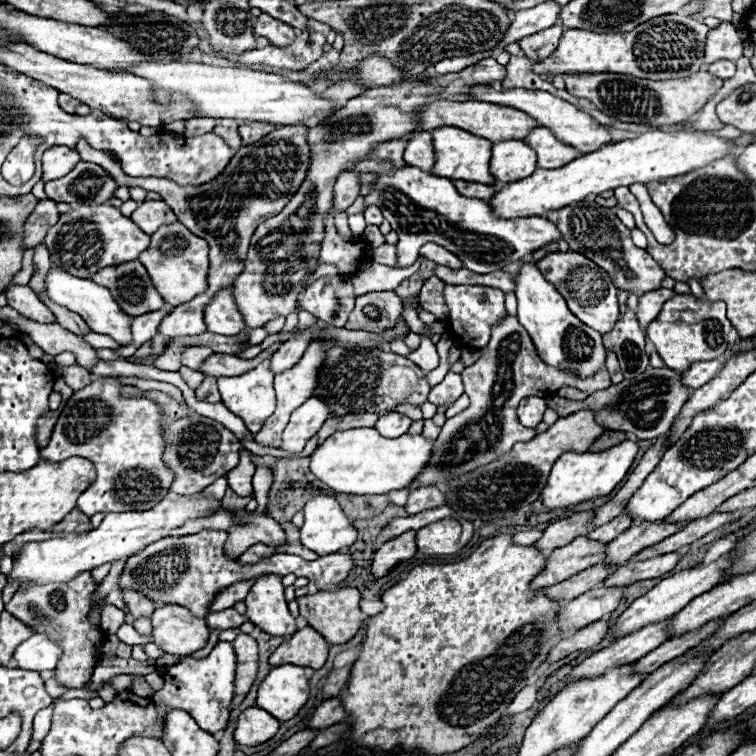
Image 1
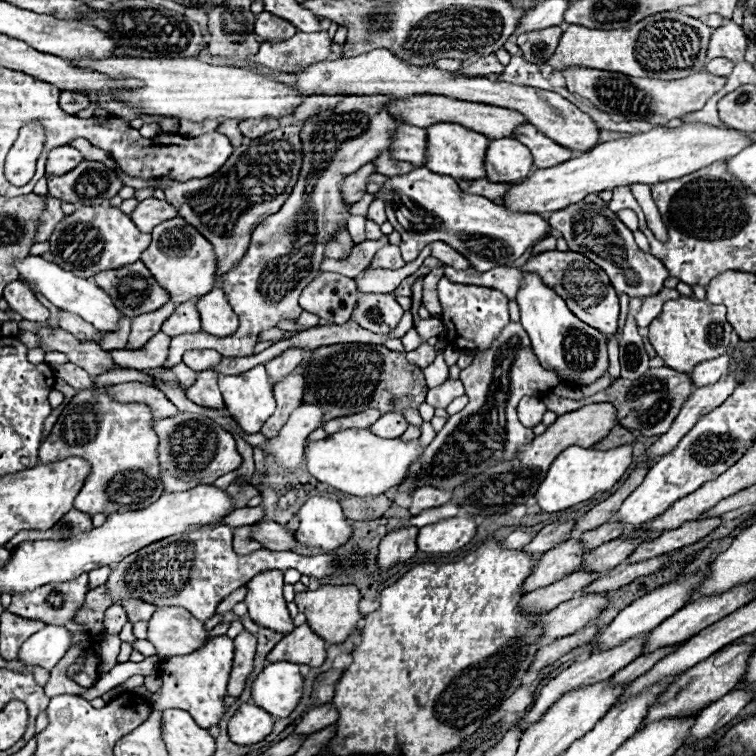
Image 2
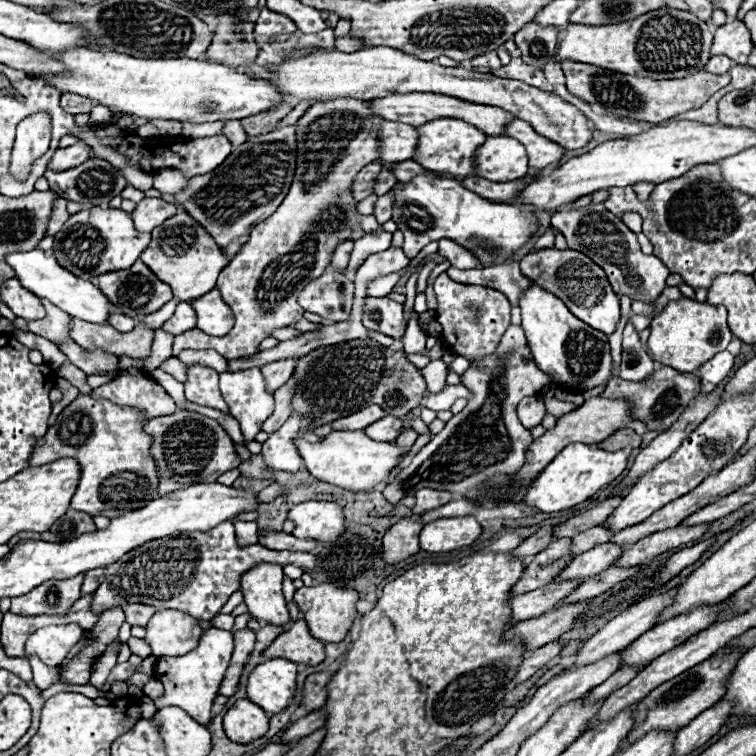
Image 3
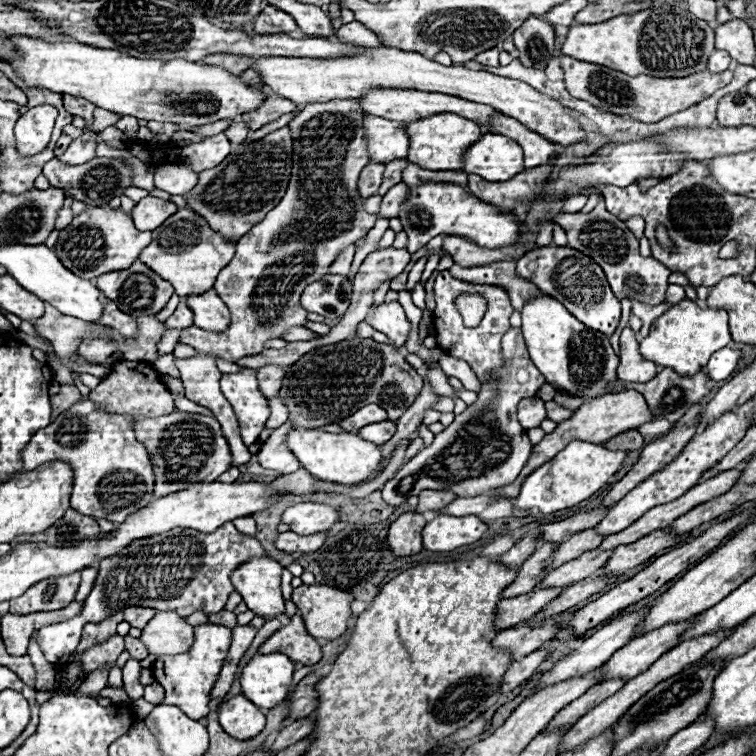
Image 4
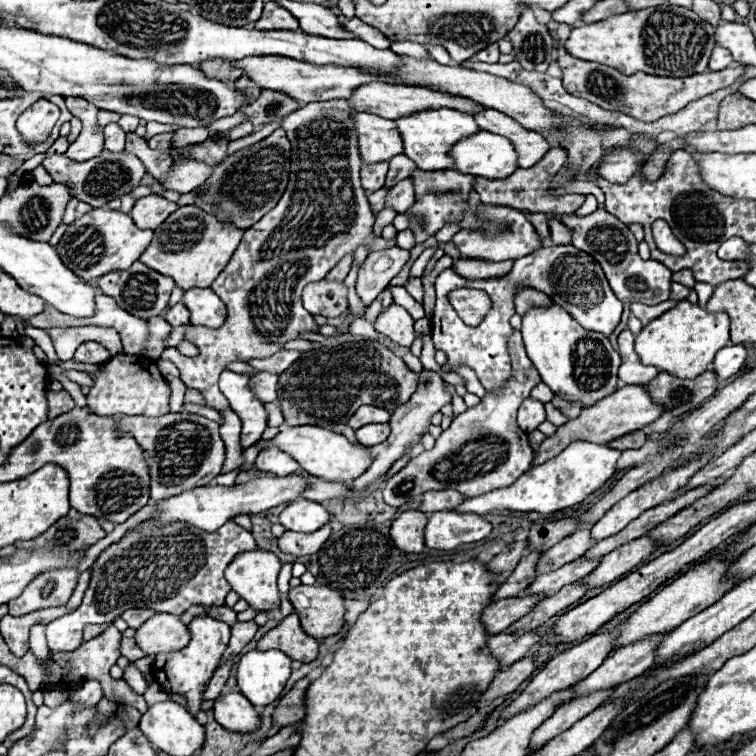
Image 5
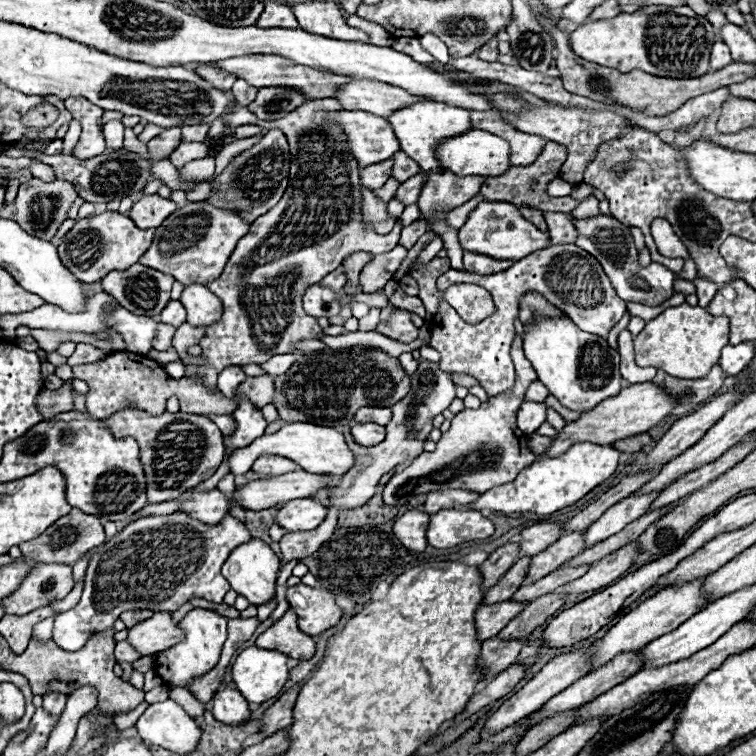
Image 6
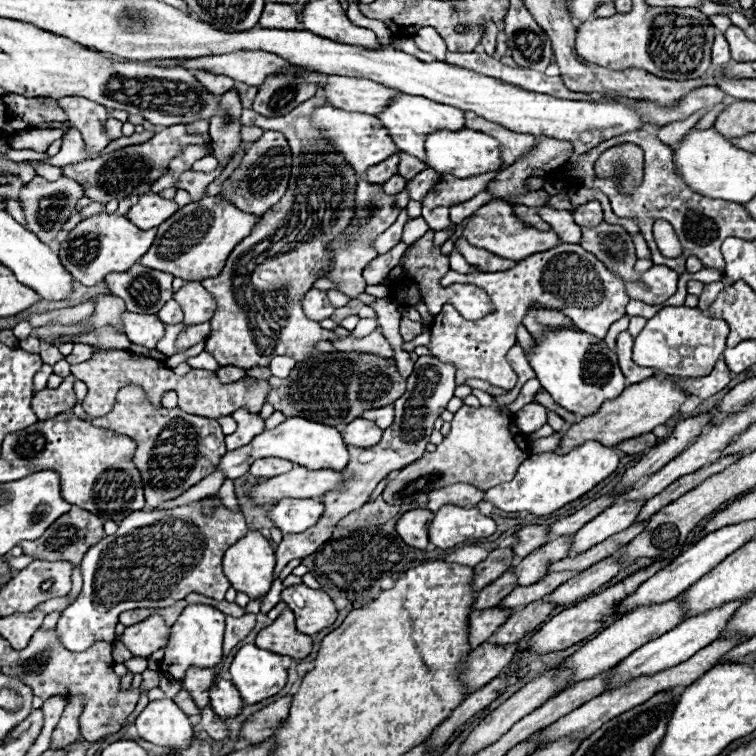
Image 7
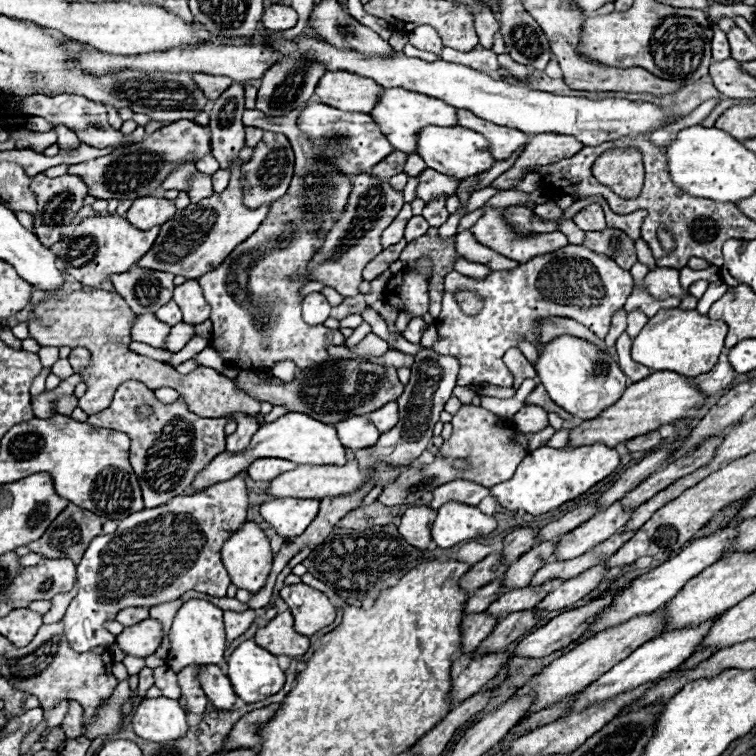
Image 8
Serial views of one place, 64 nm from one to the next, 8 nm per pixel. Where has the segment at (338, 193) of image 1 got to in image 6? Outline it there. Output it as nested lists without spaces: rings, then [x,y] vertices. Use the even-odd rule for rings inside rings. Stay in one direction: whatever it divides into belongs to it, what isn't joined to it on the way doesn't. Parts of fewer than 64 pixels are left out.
[[[390,158],[388,162],[378,162],[376,166],[362,168],[360,170],[360,182],[362,182],[362,186],[366,186],[370,190],[376,190],[376,188],[384,186],[384,182],[390,178],[392,166],[394,166],[394,160]]]

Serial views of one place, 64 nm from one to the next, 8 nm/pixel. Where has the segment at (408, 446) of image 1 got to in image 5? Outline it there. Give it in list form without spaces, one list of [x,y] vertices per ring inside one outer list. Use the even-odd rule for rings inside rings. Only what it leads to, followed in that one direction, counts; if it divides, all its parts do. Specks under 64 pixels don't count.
[[[286,426],[274,438],[270,438],[270,440],[258,440],[250,448],[246,448],[242,452],[244,462],[240,464],[238,470],[240,472],[248,470],[254,464],[256,456],[260,454],[260,450],[270,448],[270,446],[276,446],[282,452],[290,454],[302,466],[302,470],[306,470],[310,476],[318,476],[318,478],[324,478],[328,482],[358,478],[368,468],[368,464],[372,462],[372,456],[366,452],[364,446],[350,444],[342,434],[336,434],[336,432],[328,430],[328,428],[322,428],[322,426]]]

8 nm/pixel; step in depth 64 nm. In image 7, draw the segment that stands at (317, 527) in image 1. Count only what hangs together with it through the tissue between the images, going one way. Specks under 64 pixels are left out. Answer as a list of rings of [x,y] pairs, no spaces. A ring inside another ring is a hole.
[[[284,498],[270,508],[268,518],[282,534],[300,534],[306,528],[314,526],[322,516],[322,512],[324,512],[324,506],[318,500]]]

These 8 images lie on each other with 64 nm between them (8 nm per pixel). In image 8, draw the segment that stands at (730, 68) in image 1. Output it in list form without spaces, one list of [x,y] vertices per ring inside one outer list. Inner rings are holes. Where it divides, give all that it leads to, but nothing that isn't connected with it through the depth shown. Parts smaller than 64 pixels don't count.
[[[714,30],[714,38],[712,38],[712,58],[718,60],[726,60],[730,56],[730,46],[728,46],[728,38],[726,32],[722,30]]]

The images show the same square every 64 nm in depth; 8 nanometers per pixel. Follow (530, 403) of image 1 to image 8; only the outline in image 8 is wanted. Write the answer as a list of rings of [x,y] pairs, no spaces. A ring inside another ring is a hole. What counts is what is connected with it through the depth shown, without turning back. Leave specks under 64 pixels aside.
[[[522,406],[520,412],[514,414],[512,424],[518,432],[530,434],[530,432],[540,432],[542,428],[548,426],[548,412],[540,406]]]

